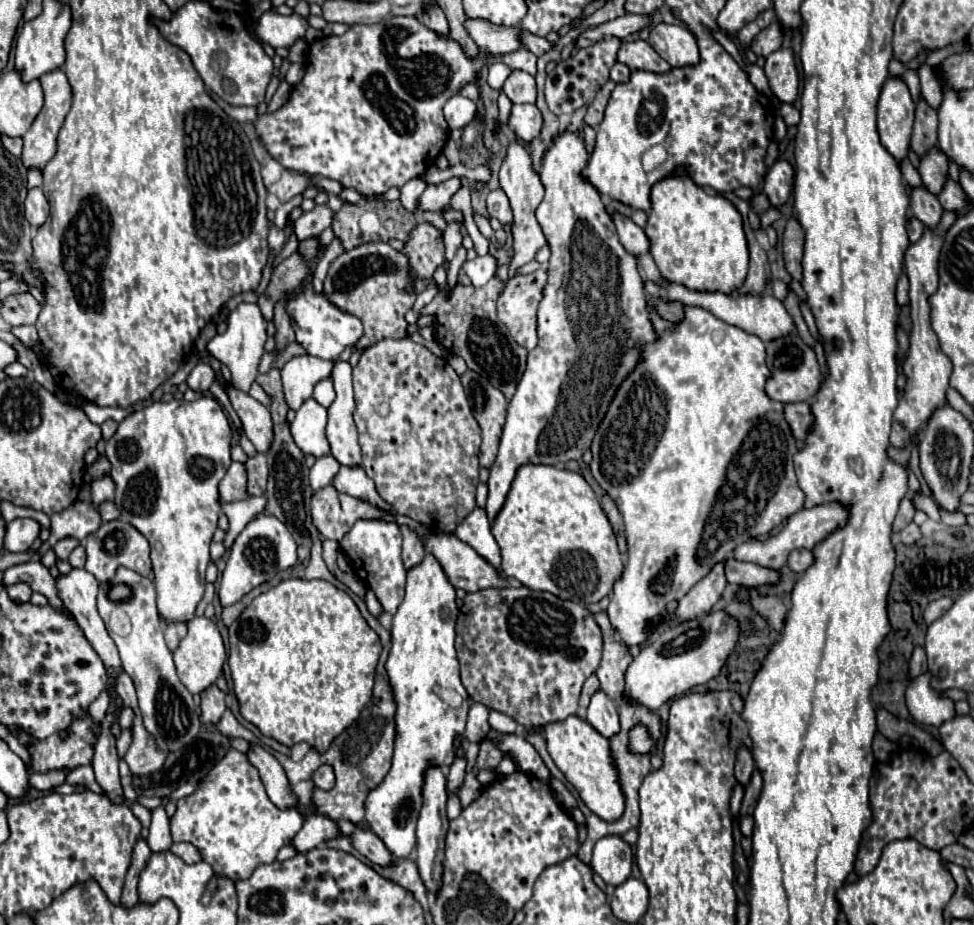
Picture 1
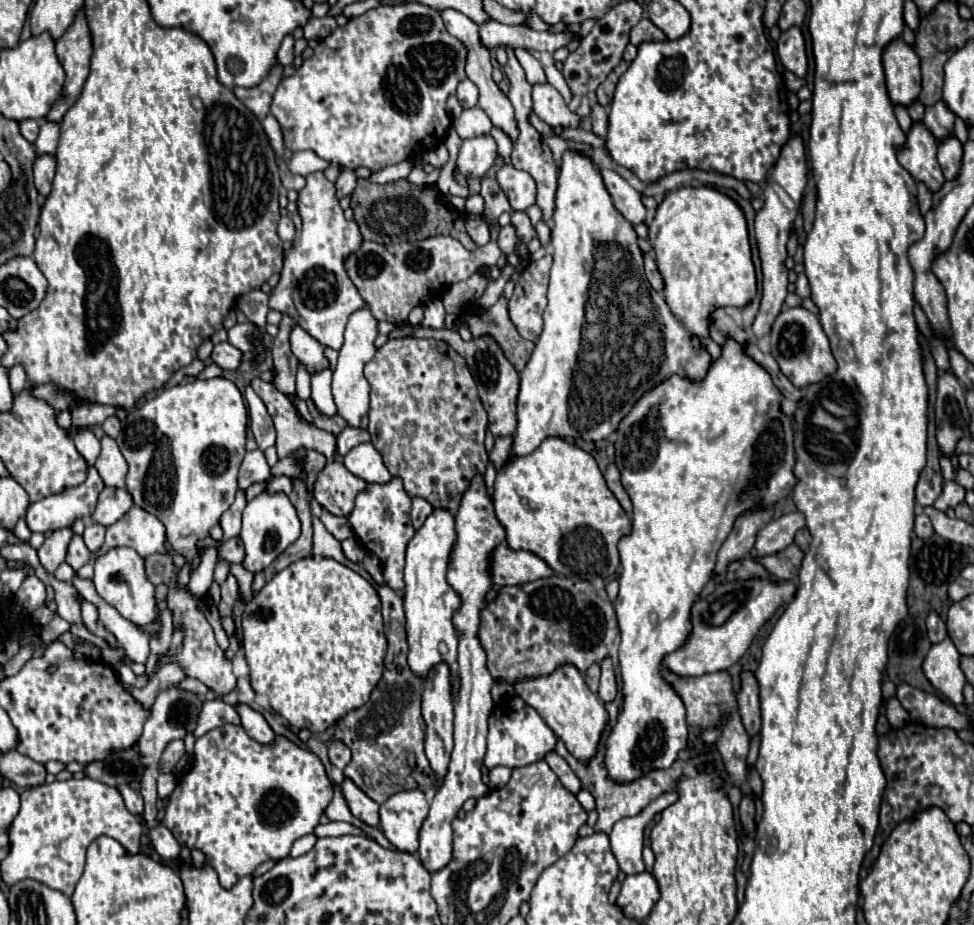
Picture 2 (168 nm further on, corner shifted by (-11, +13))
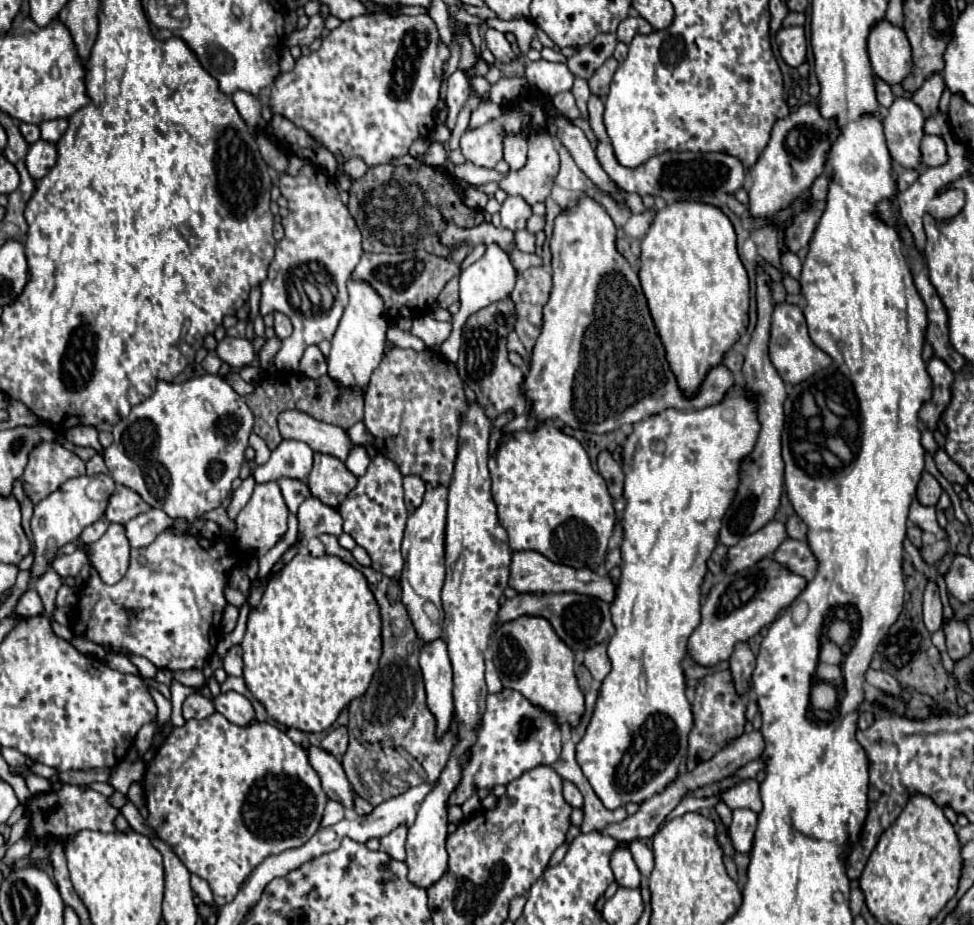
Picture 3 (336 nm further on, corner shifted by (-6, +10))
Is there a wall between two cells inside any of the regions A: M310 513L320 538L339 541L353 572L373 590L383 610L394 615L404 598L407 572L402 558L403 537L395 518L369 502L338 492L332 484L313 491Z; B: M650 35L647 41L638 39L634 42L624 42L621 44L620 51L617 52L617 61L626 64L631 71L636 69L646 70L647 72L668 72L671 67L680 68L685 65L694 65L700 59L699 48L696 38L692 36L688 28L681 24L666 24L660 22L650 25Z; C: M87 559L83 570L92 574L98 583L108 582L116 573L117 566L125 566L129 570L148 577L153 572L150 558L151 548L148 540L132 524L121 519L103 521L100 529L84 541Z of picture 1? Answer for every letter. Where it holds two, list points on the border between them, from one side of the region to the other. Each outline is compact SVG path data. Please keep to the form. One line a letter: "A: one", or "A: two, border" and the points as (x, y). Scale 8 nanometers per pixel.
A: two, border (394, 521), (386, 518), (360, 518), (338, 540)
B: two, border (647, 41), (658, 54), (670, 67)
C: one

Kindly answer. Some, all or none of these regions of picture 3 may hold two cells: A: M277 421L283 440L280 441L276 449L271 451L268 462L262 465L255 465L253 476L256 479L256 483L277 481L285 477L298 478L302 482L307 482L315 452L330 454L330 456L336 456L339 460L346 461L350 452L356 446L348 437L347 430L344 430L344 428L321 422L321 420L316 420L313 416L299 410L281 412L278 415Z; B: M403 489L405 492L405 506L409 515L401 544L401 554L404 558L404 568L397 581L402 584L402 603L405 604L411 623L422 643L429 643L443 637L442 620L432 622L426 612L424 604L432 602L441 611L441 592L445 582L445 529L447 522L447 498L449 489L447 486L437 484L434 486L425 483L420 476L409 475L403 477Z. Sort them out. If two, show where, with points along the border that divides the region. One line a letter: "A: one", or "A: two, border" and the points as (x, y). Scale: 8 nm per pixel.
A: two, border (283, 439), (303, 441), (314, 452)
B: two, border (425, 483), (421, 502), (409, 513)

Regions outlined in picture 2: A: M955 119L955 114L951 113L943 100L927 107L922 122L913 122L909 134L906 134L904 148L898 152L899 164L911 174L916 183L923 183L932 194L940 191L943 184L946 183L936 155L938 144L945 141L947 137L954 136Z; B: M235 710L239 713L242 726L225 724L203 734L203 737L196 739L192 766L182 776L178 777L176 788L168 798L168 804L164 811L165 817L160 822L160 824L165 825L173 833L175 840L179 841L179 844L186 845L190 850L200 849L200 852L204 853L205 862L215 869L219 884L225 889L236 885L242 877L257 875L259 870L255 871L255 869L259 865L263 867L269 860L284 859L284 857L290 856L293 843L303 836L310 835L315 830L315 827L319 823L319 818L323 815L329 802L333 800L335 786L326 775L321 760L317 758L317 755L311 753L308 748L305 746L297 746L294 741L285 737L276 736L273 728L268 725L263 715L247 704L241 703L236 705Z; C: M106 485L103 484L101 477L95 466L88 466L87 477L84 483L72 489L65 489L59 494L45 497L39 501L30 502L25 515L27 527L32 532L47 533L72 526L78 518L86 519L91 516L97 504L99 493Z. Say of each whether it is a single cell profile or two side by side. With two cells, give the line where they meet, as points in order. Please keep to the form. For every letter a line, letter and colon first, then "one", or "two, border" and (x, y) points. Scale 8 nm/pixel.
A: two, border (921, 123), (930, 133), (937, 144)
B: two, border (242, 725), (242, 728), (261, 744), (271, 744), (276, 736)
C: one

